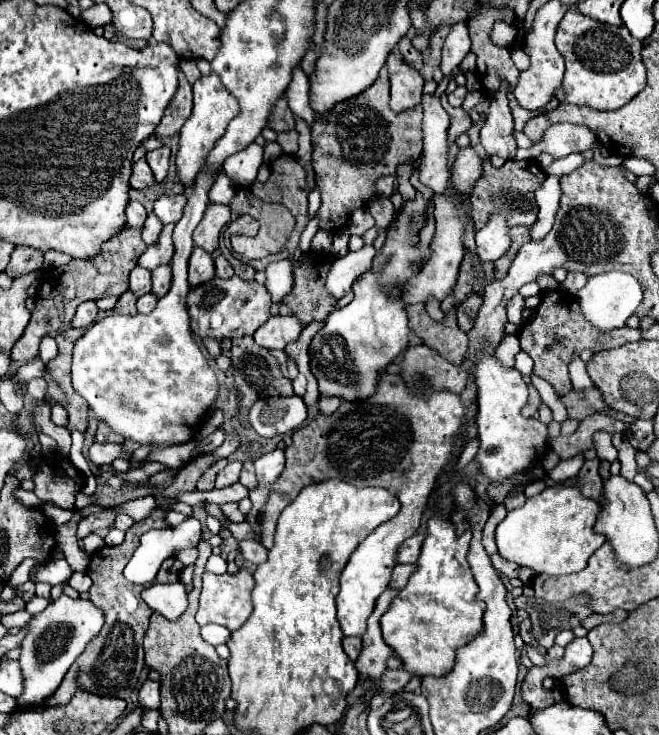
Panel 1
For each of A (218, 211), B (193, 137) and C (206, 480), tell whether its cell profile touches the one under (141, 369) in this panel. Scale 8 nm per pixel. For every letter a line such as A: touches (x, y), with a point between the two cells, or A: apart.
A: touches (197, 225)
B: touches (196, 179)
C: apart

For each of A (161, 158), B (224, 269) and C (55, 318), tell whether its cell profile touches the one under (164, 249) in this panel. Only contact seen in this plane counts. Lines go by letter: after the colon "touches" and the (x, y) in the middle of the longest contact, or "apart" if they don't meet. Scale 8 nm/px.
A: apart
B: apart
C: touches (140, 255)

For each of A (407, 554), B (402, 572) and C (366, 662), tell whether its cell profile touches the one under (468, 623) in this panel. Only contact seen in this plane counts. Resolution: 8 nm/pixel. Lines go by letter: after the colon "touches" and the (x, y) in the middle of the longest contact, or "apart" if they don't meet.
A: touches (421, 545)
B: touches (409, 577)
C: touches (380, 625)

